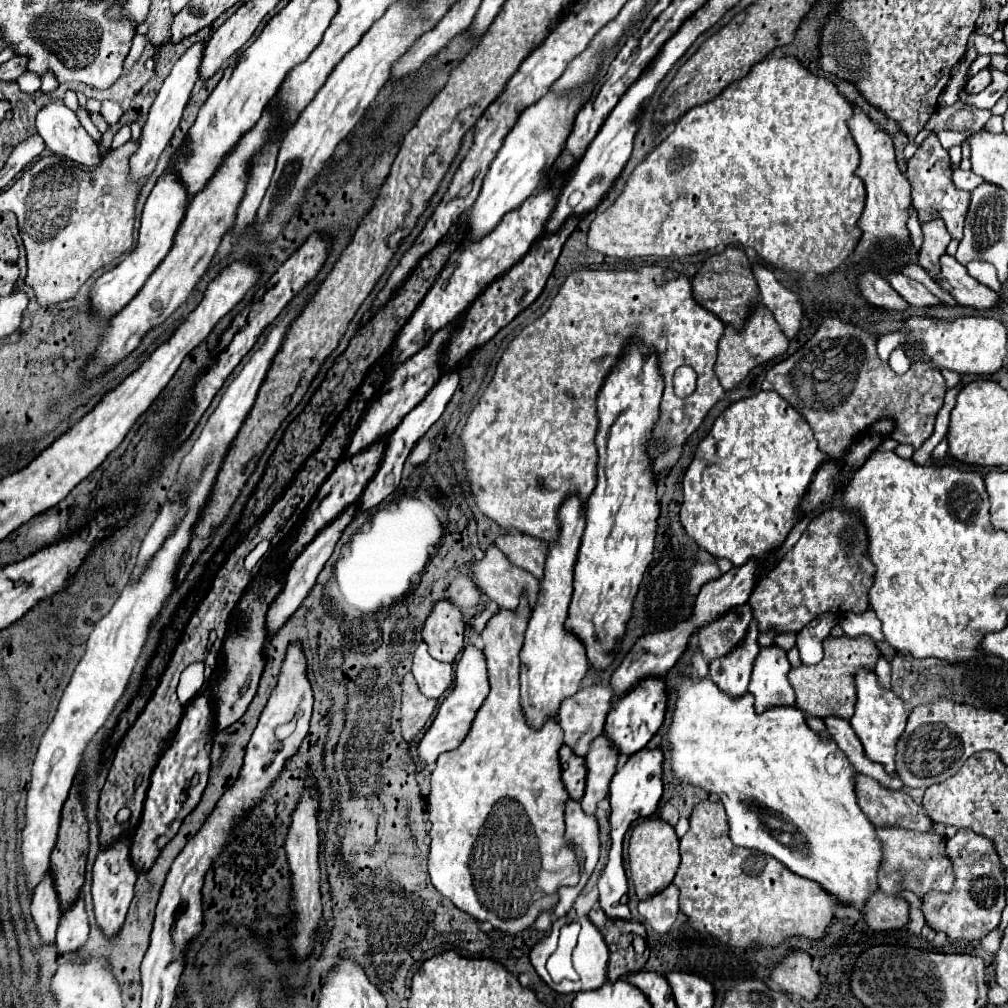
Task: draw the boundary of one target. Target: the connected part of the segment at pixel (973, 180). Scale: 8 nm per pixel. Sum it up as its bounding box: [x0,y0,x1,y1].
[953,168,985,192]

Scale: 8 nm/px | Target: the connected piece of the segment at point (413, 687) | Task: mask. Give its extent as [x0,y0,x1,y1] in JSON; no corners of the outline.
[401,674,437,742]

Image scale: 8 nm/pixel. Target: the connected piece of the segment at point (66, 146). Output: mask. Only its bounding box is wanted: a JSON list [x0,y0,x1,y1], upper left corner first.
[37,100,99,166]

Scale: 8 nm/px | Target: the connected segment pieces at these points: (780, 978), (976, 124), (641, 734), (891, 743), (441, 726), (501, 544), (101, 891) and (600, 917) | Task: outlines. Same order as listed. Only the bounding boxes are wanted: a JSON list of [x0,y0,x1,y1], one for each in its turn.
[[771,952,821,1002],[914,100,991,150],[605,678,669,756],[849,670,907,774],[419,646,489,764],[495,534,547,578],[91,836,139,936],[587,906,649,982]]

